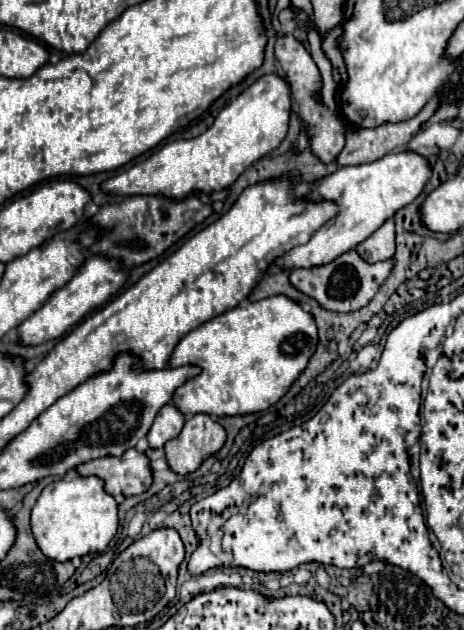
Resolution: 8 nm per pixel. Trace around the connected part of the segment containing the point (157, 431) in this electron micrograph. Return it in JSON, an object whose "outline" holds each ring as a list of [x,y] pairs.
{"outline":[[[173,402],[165,404],[165,408],[161,408],[161,412],[157,414],[157,418],[155,418],[155,422],[147,434],[149,446],[151,448],[163,448],[165,442],[179,436],[183,424],[185,424],[185,416],[181,414],[181,410]]]}

